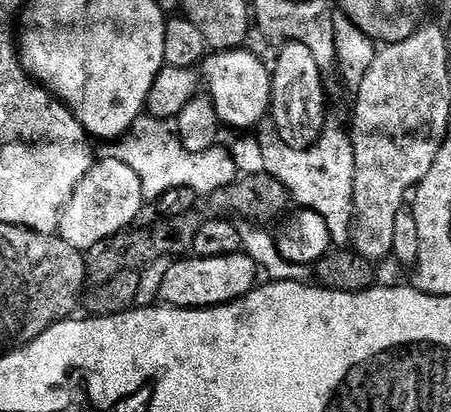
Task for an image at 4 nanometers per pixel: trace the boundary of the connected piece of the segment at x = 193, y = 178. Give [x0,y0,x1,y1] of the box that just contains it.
[110,134,265,201]

